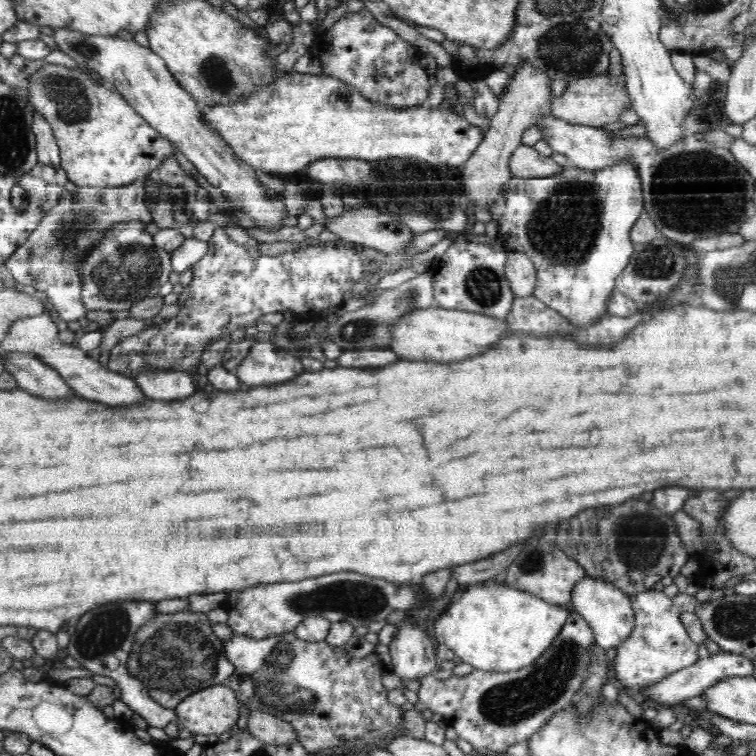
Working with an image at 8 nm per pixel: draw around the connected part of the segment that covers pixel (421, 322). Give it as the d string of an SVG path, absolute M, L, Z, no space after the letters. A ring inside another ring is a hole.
M434 305L410 309L391 325L388 348L408 360L464 360L464 356L476 356L480 348L488 348L492 340L500 340L504 332L511 332L506 319Z

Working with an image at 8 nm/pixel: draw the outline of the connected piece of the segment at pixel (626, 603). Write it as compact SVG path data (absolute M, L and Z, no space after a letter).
M586 576L582 582L576 584L572 595L572 610L580 613L592 627L596 646L603 649L618 647L631 635L635 628L634 607L632 607L629 596L612 586L612 583Z

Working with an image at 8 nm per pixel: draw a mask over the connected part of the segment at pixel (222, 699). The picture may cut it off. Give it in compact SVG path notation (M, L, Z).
M214 685L186 697L175 712L179 723L194 735L221 735L236 729L239 707L236 693L226 686Z

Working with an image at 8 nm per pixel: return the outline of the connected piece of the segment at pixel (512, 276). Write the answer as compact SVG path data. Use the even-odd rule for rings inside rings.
M506 250L505 274L515 298L533 294L537 282L536 267L523 252Z

